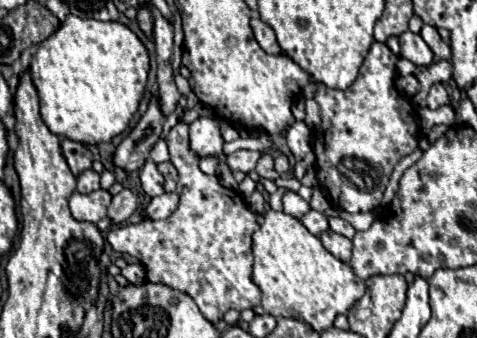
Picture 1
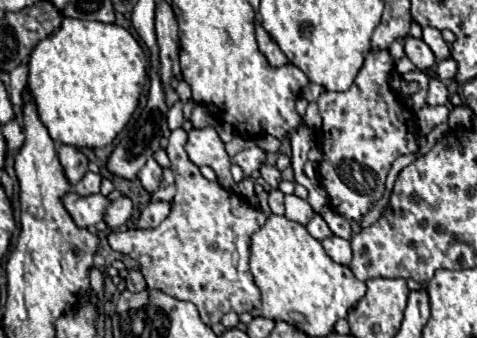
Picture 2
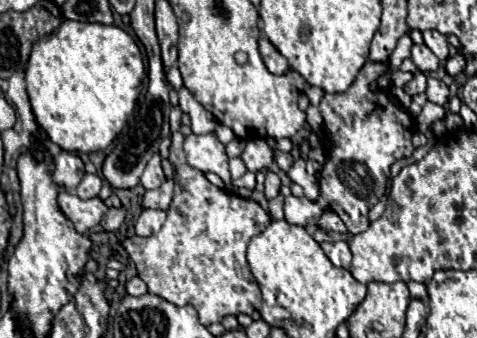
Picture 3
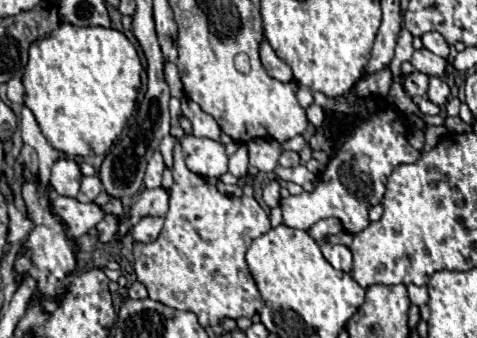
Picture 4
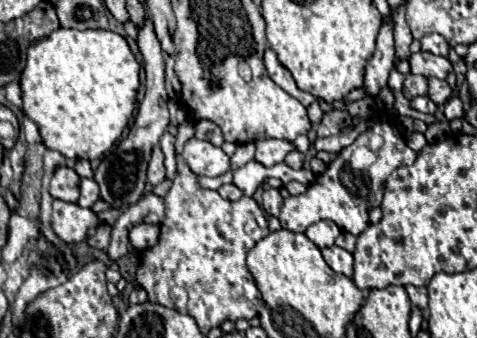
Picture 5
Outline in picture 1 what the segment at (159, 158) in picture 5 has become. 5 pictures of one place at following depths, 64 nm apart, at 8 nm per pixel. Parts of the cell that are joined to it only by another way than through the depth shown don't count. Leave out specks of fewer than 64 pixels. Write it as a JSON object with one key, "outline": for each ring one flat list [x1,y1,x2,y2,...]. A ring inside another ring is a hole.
{"outline":[[146,160,146,164,142,166,140,170,140,182,142,182,142,190,154,198,154,196,160,196,164,192,164,176,158,172,156,164,152,160]]}

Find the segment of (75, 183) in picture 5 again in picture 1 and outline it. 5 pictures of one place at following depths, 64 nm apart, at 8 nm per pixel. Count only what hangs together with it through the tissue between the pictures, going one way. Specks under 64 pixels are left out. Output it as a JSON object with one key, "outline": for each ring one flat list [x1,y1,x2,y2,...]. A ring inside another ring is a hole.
{"outline":[[60,138,60,144,62,144,62,152,64,152,64,158,70,166,70,170,78,176,82,170,88,170,92,168,92,162,94,162,94,156,92,152,80,144,80,142,74,142,74,140,68,140,68,138]]}

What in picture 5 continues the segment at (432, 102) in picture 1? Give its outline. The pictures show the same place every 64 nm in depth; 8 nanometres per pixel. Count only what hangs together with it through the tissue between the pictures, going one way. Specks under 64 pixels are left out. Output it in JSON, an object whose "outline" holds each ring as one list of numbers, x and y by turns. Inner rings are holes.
{"outline":[[428,78,428,98,436,104,446,104,452,94,452,88,448,86,446,80,438,78]]}

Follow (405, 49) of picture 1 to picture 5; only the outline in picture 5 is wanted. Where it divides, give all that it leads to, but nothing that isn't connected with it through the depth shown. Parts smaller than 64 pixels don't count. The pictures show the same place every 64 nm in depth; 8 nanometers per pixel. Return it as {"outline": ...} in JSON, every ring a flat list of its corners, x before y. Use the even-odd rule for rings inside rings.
{"outline":[[430,52,412,54,408,62,410,62,410,68,412,68,412,74,422,74,426,78,436,76,436,78,444,80,448,76,448,72,452,70,452,64,448,62,448,58,434,56]]}

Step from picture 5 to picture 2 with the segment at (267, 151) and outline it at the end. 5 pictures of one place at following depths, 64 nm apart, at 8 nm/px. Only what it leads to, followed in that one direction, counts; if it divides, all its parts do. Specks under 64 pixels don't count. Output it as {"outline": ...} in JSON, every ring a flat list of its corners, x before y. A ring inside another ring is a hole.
{"outline":[[246,148,246,150,240,150,236,156,230,158,232,164,242,168,244,177,250,177,252,172,256,172,264,160,266,160,266,152,260,148]]}

